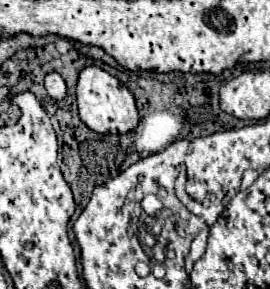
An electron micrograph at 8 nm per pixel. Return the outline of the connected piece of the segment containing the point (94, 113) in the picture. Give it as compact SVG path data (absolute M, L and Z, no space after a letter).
M86 66L80 72L76 98L78 98L78 110L80 110L82 122L94 132L100 132L100 134L126 134L126 132L136 130L138 124L140 124L134 94L128 90L128 86L124 86L118 78L114 78L112 74L108 74L102 68Z

